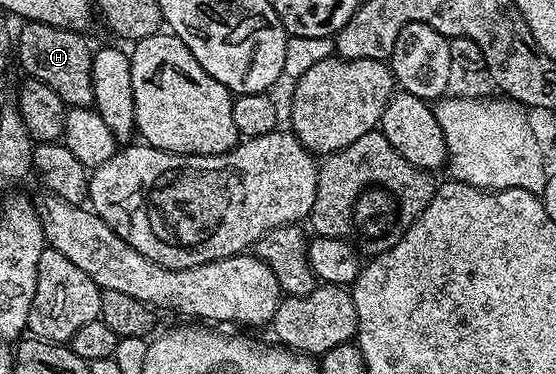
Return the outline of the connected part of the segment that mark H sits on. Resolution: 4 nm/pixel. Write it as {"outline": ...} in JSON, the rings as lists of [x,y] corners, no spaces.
{"outline":[[[32,20],[17,32],[17,64],[27,71],[33,80],[45,82],[57,98],[68,108],[90,108],[93,105],[93,74],[91,73],[92,45],[87,45],[82,31],[58,28],[45,22]]]}

